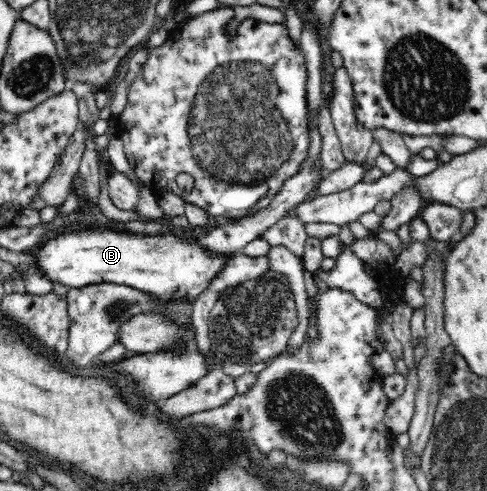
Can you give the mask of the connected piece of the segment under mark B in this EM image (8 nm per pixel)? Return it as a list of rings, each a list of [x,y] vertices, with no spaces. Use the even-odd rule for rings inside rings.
[[[89,229],[78,233],[61,235],[57,233],[47,238],[43,245],[30,252],[35,257],[35,265],[41,267],[43,277],[47,277],[53,285],[63,285],[69,290],[81,288],[88,284],[113,283],[136,288],[144,293],[156,294],[161,298],[181,298],[196,300],[197,296],[205,290],[205,286],[213,280],[217,270],[229,258],[215,255],[211,257],[205,253],[195,241],[189,243],[181,241],[174,235],[145,236],[136,233],[115,233],[103,229]]]

